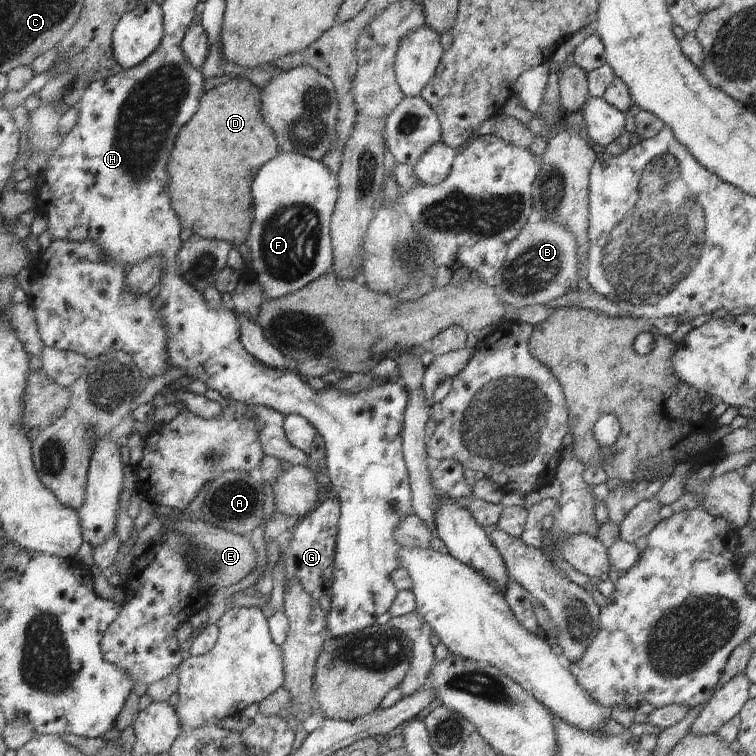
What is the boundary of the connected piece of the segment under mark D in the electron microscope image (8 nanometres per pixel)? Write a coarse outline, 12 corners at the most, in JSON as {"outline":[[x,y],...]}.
{"outline":[[261,88],[209,89],[171,152],[183,228],[239,246],[279,156]]}

